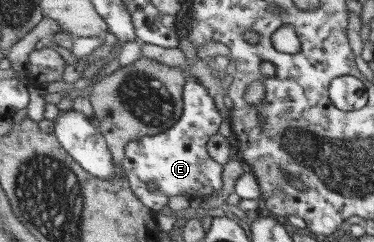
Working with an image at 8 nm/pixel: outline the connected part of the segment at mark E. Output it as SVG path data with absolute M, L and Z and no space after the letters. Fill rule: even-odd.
M189 78L184 89L184 113L179 122L163 133L142 135L126 146L122 166L133 193L149 210L158 213L167 205L167 199L176 195L203 199L223 191L223 164L215 161L208 151L211 137L217 134L223 121L209 91L197 79ZM146 183L154 183L155 190L151 191Z

